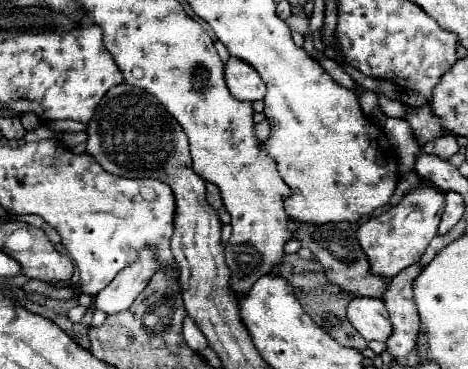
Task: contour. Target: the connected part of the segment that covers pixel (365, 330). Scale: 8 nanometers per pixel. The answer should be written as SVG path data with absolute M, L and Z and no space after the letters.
M353 298L347 312L349 312L349 322L367 342L369 340L387 342L389 336L393 334L393 326L389 322L387 308L381 300Z

